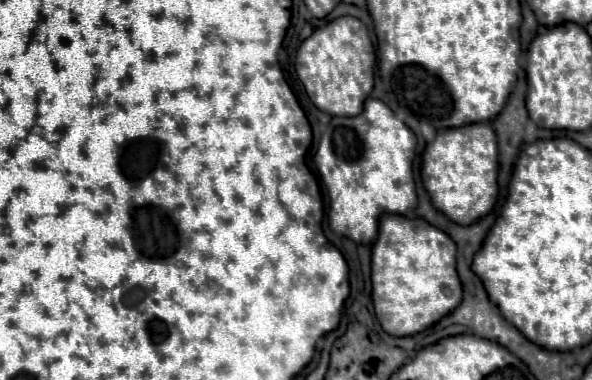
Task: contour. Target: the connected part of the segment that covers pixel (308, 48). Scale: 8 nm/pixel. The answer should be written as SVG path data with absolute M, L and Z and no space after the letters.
M340 16L340 18L332 20L330 24L318 28L310 38L306 38L302 42L302 46L296 54L296 72L304 84L310 100L322 112L326 112L330 116L352 116L352 114L360 114L360 110L364 110L364 100L370 96L370 92L374 88L374 62L376 62L376 54L374 54L374 46L372 46L366 26L358 18Z

